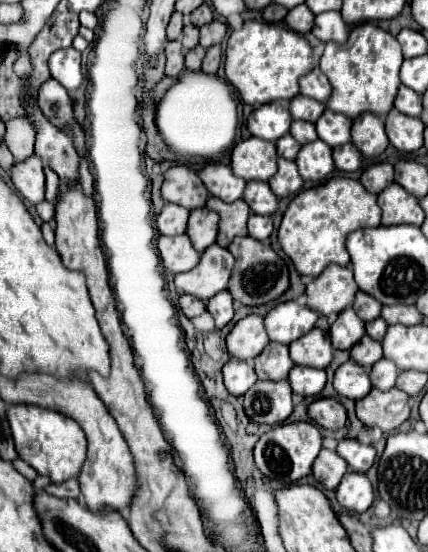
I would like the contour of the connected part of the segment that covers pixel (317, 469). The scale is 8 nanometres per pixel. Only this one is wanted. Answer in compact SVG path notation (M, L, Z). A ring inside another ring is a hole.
M324 448L320 450L320 454L312 466L314 478L328 490L334 490L340 484L346 470L348 470L348 462L342 456L338 456L336 452L324 450Z

